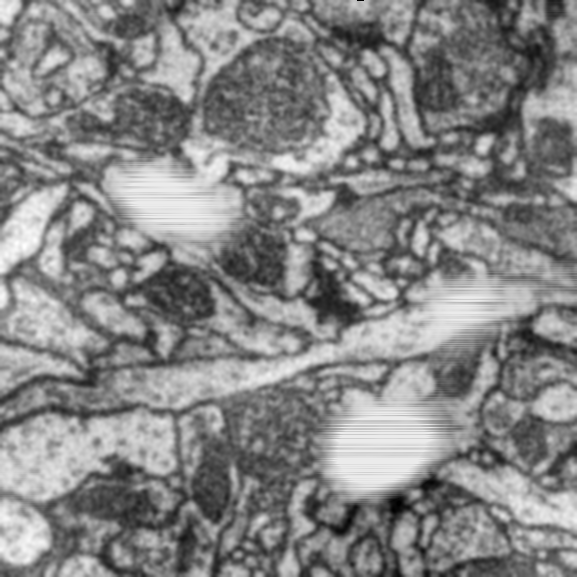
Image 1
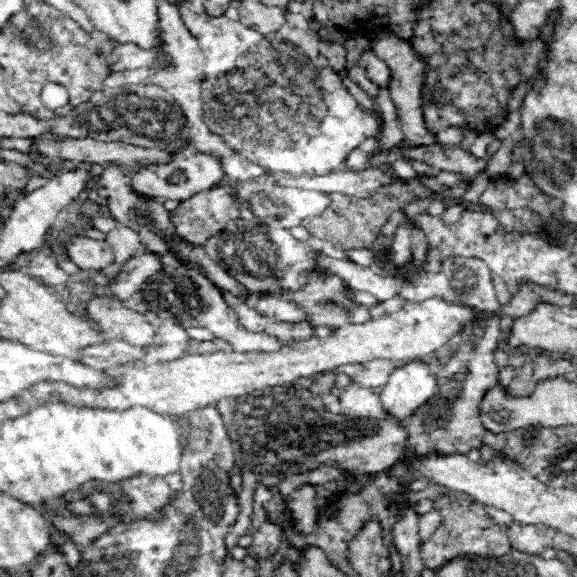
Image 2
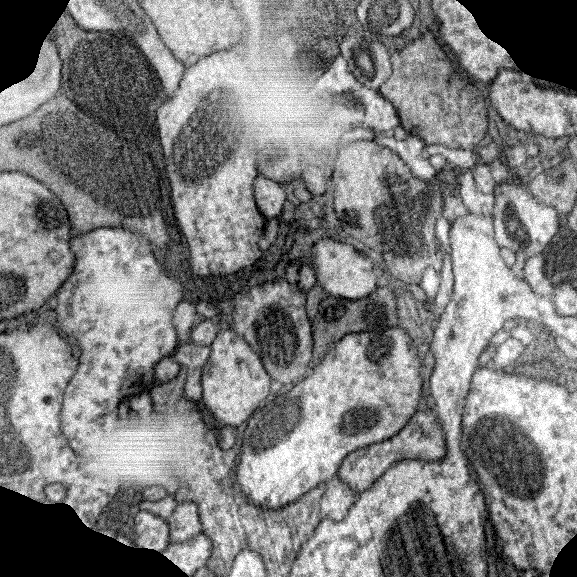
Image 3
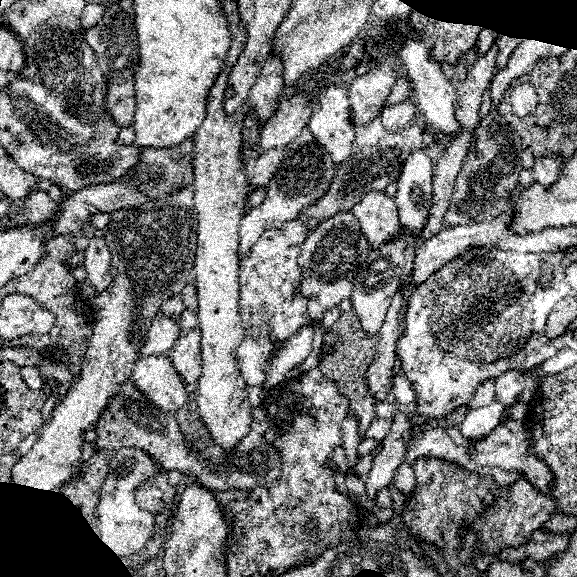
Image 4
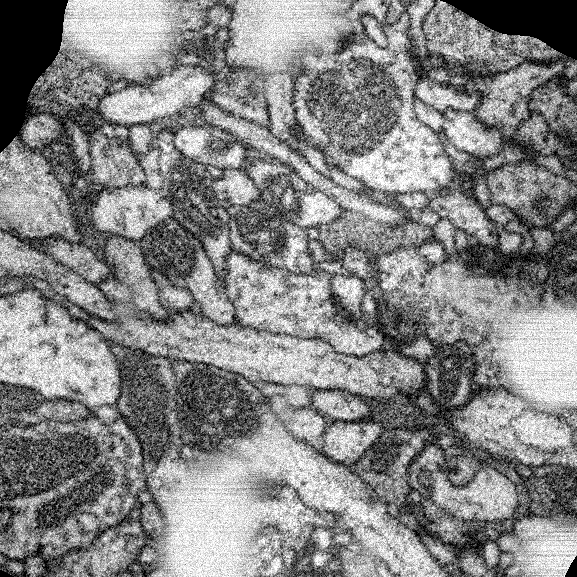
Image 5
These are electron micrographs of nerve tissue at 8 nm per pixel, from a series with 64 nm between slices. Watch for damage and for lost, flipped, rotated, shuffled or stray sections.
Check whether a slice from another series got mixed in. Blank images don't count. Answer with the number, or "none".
3

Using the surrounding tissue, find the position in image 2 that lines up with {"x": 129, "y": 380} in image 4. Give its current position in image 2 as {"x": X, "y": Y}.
{"x": 411, "y": 426}

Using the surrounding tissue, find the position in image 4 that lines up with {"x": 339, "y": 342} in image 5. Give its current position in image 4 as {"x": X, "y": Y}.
{"x": 247, "y": 349}

